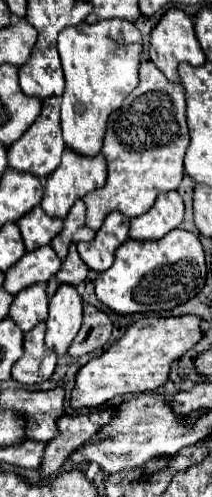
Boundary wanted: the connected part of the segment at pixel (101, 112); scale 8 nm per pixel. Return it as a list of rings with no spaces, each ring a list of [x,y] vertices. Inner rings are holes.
[[[107,19],[95,25],[83,21],[59,33],[59,55],[67,83],[61,97],[61,125],[69,149],[83,157],[95,157],[101,151],[109,115],[137,87],[141,53],[141,31],[135,23],[123,19]]]

